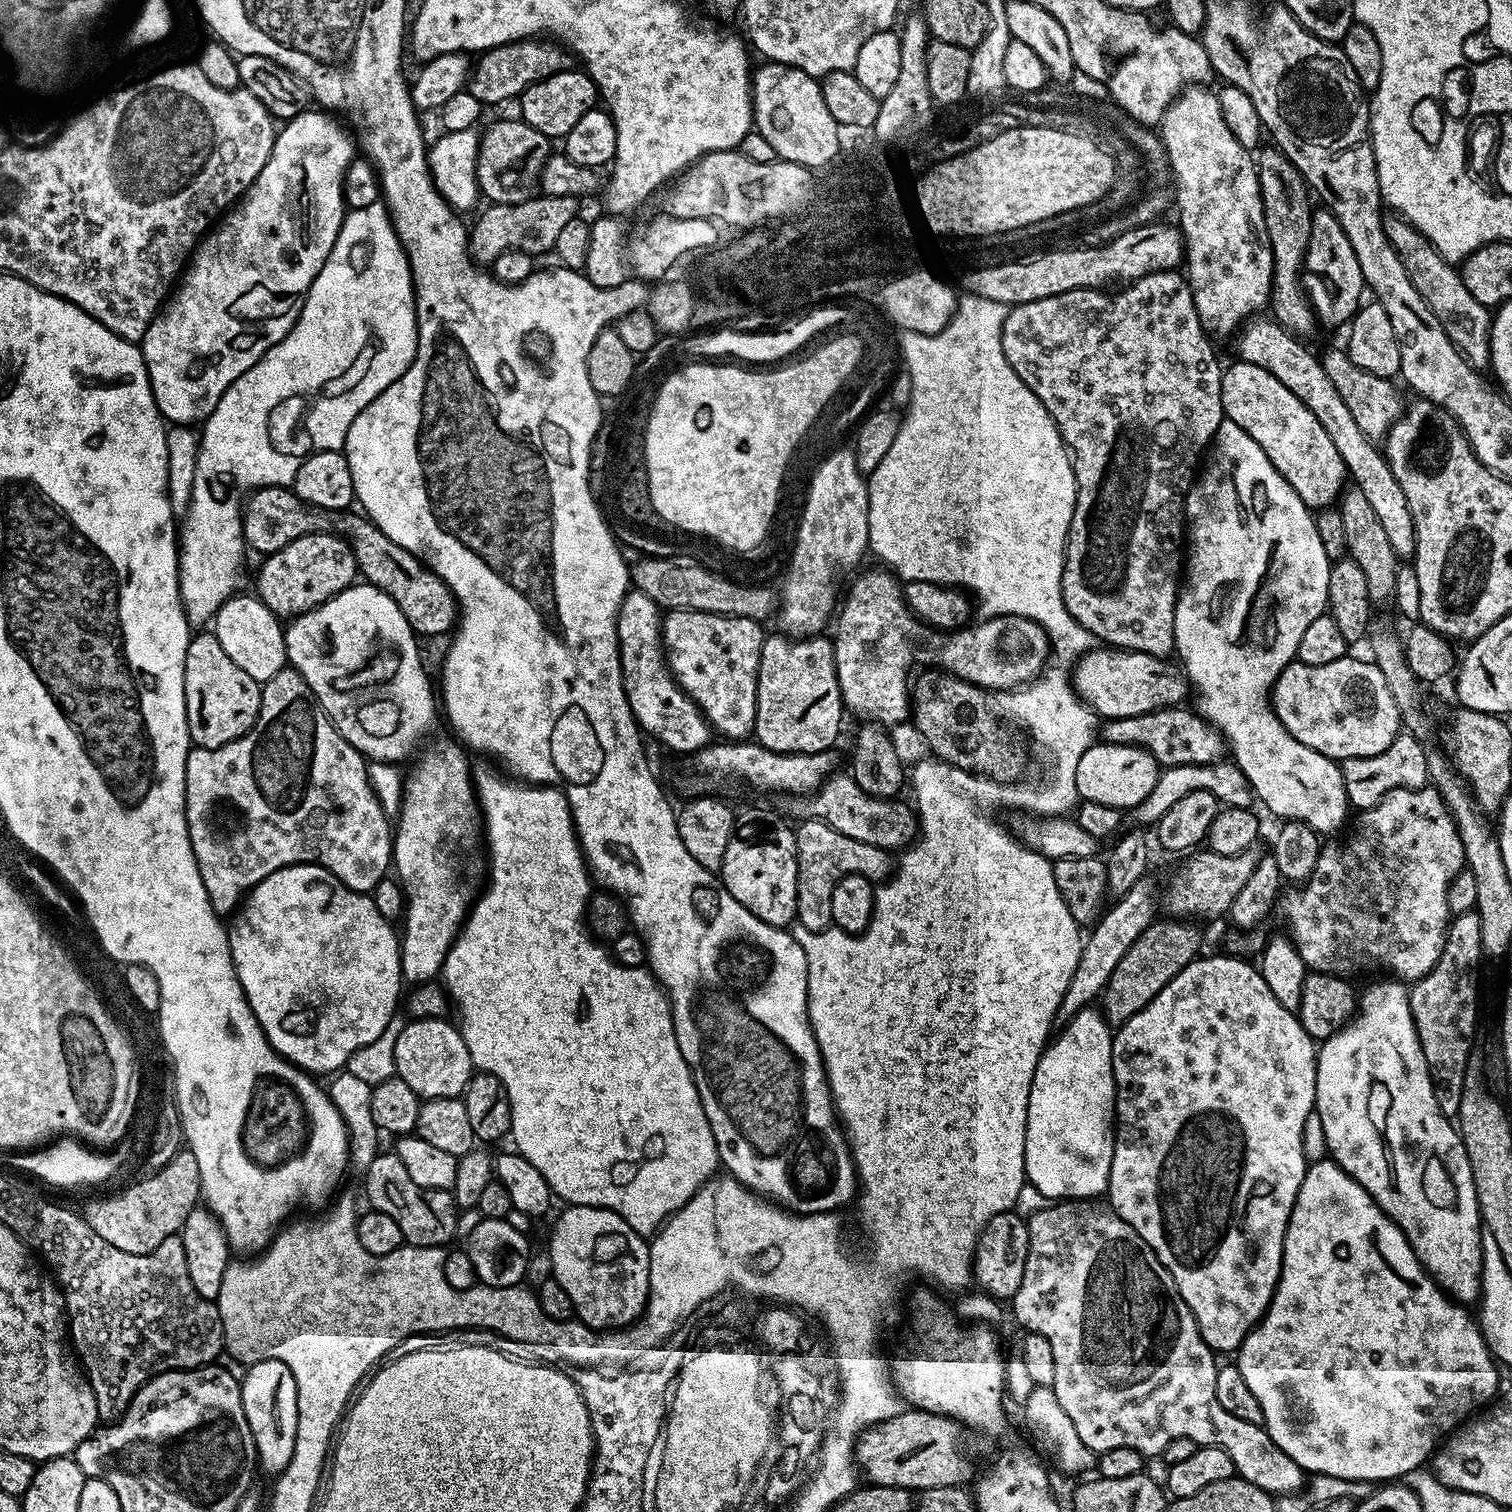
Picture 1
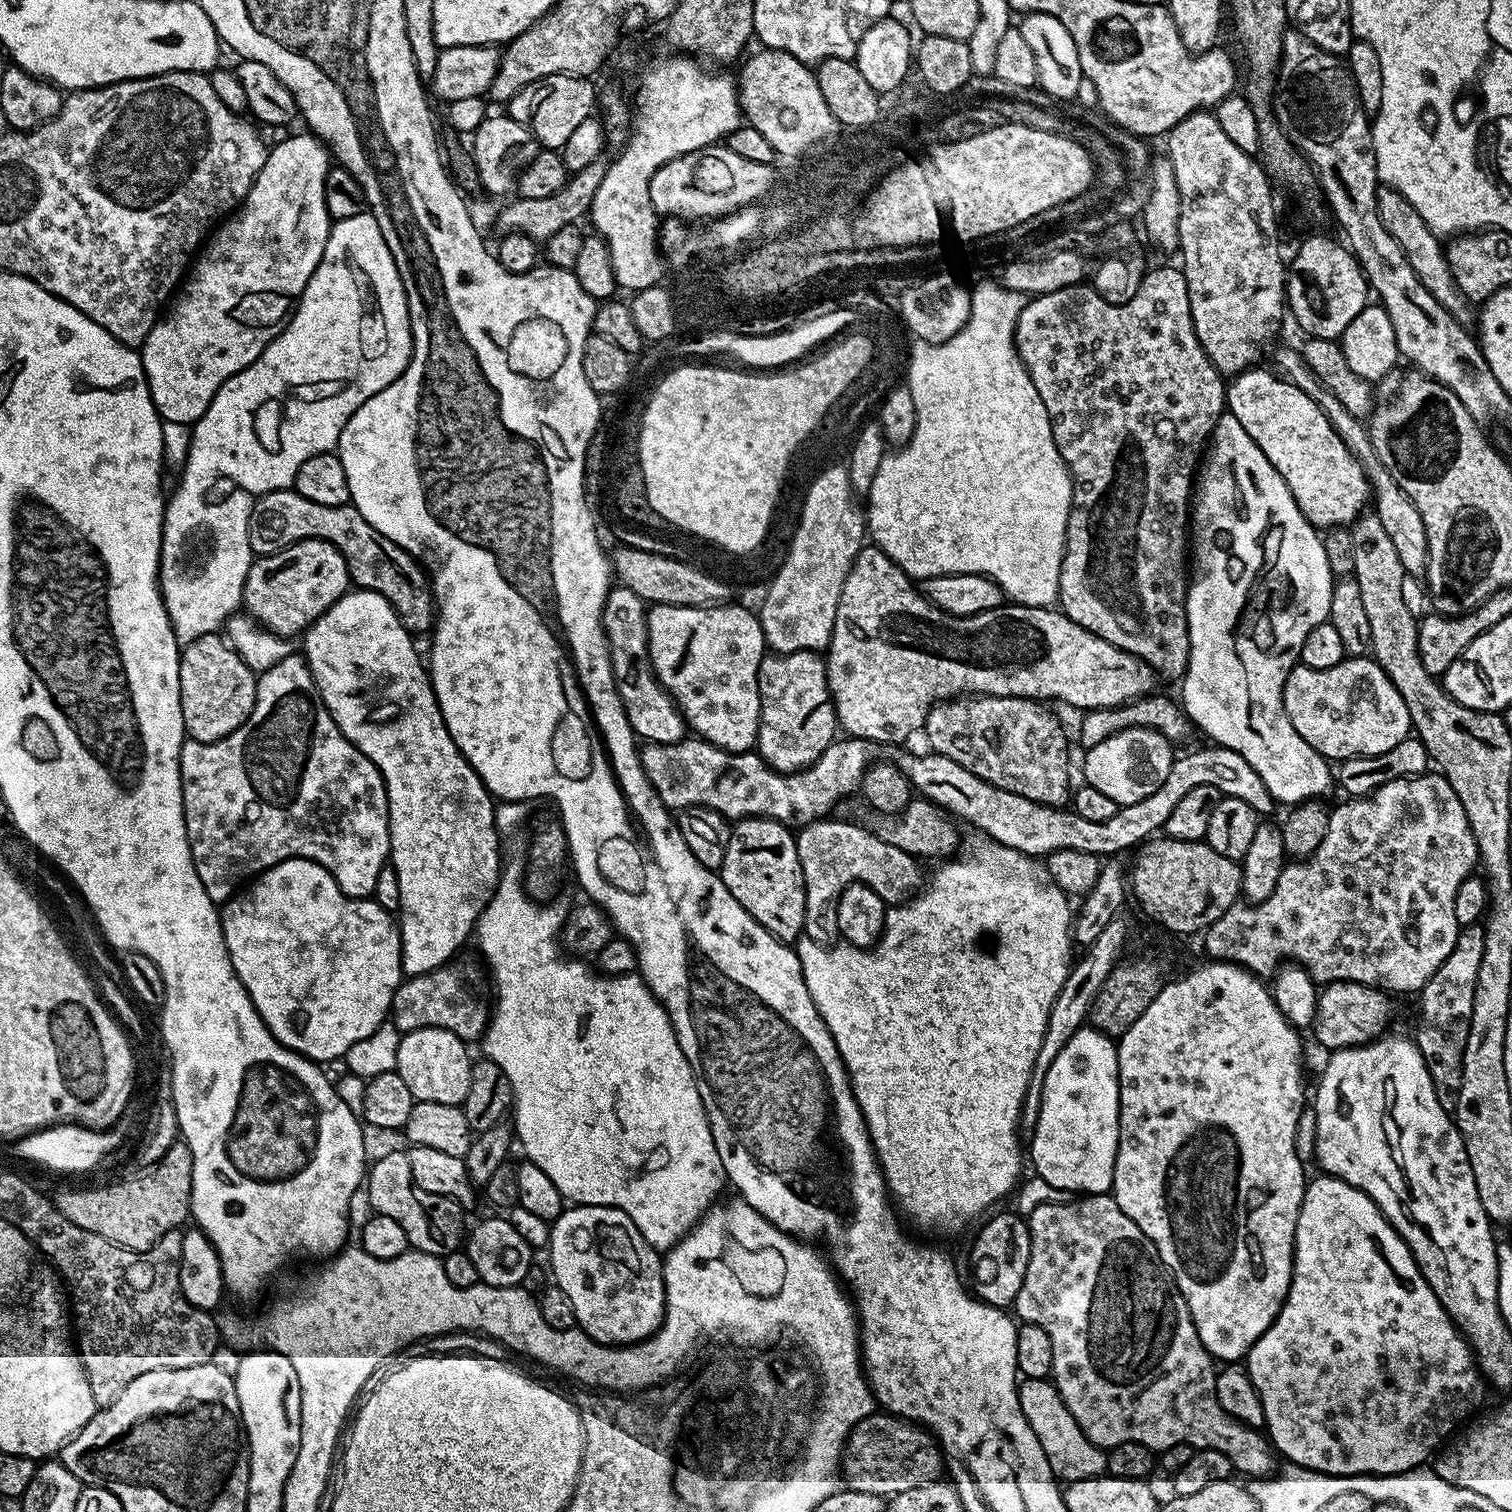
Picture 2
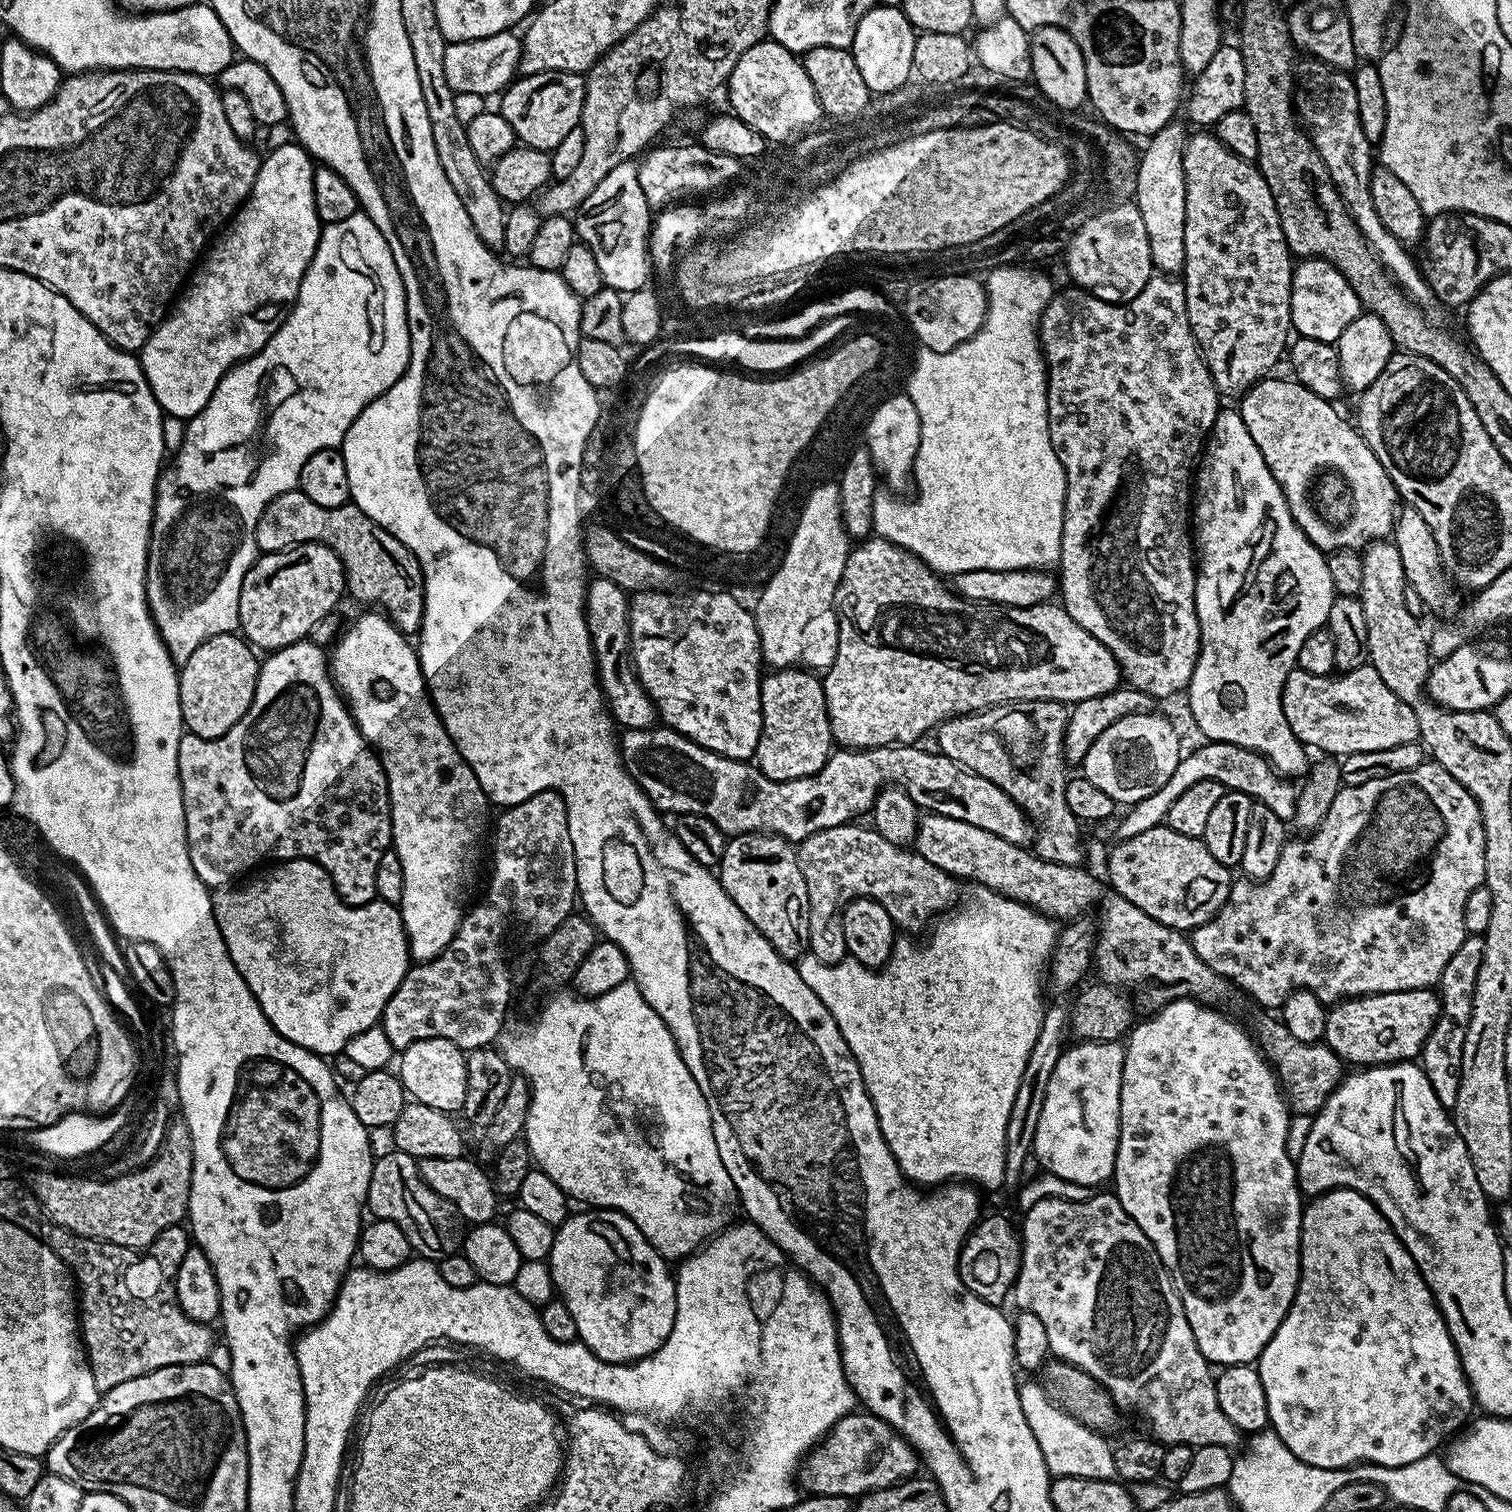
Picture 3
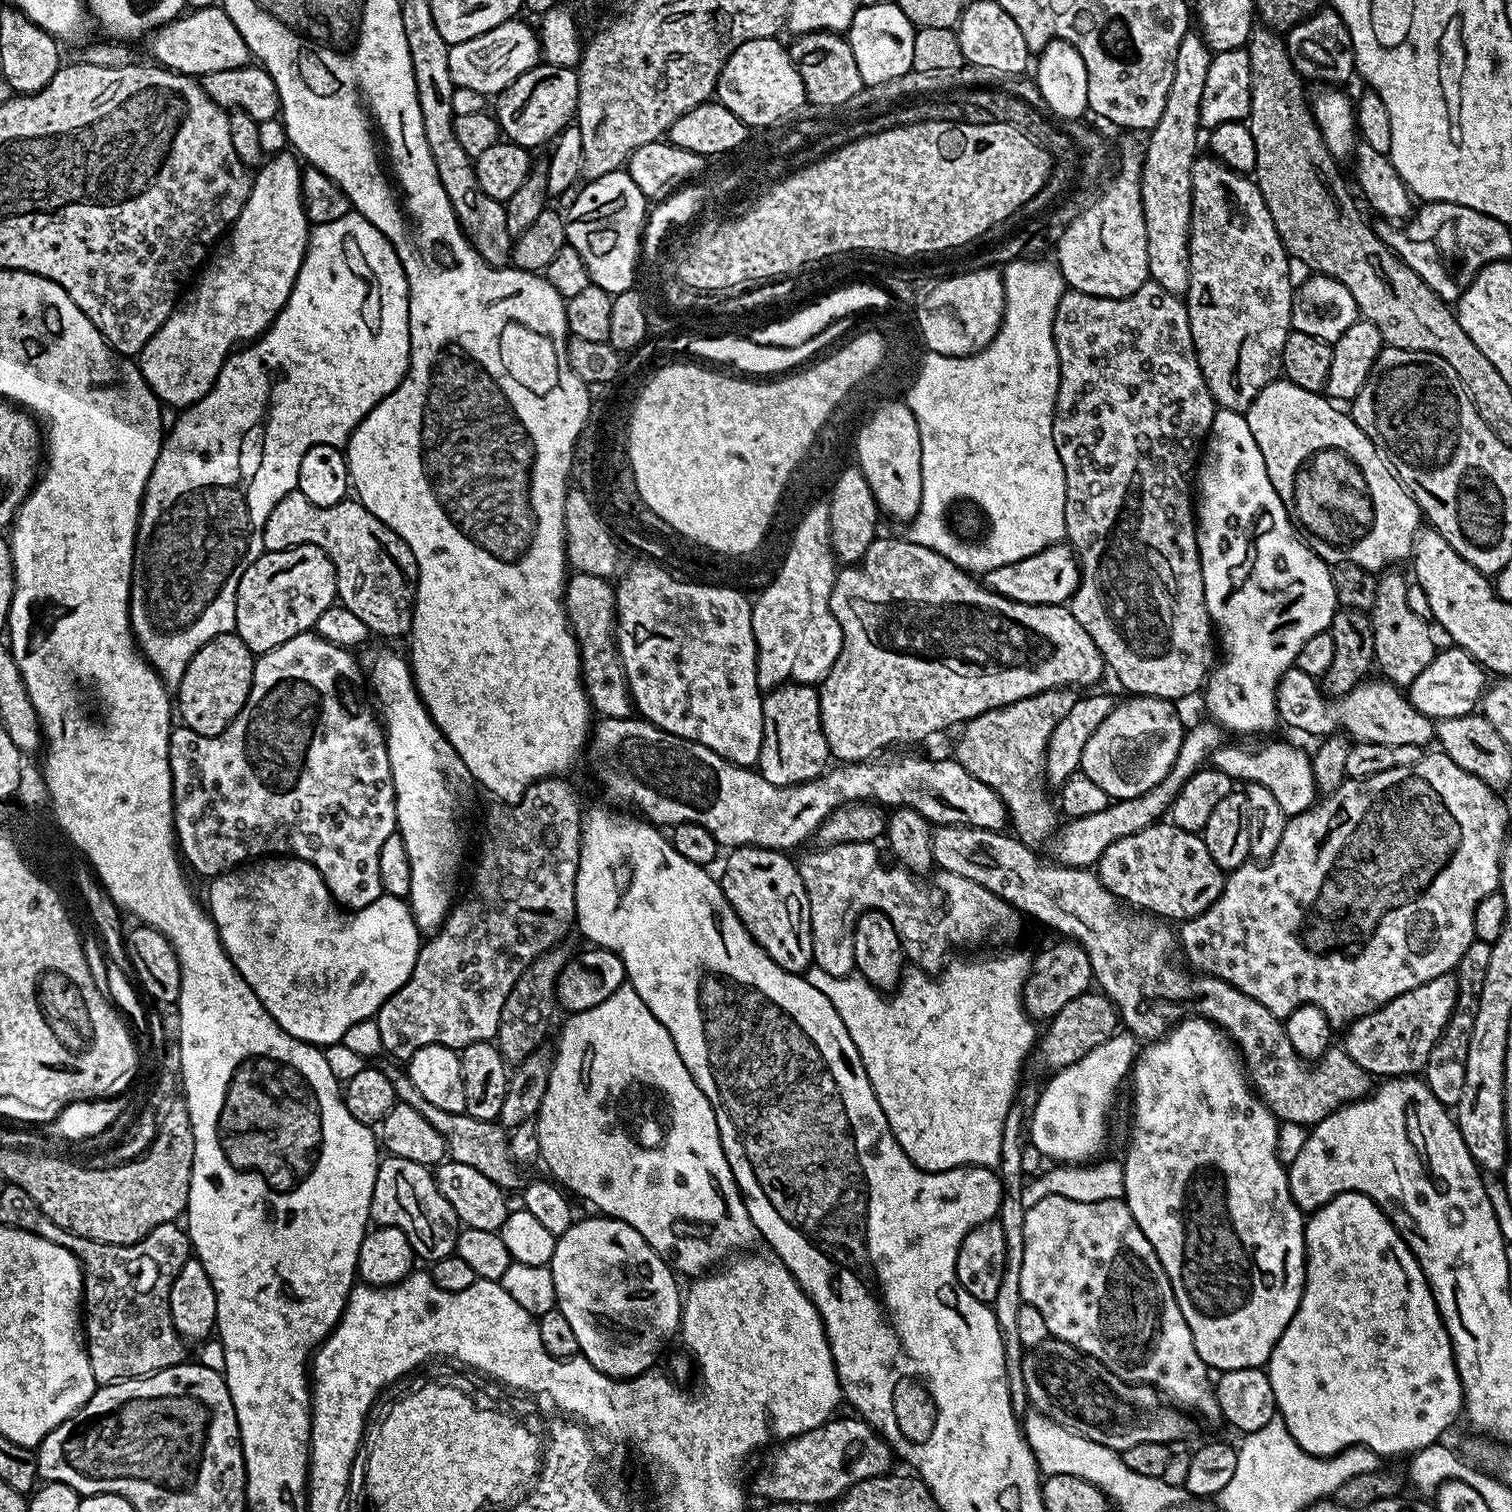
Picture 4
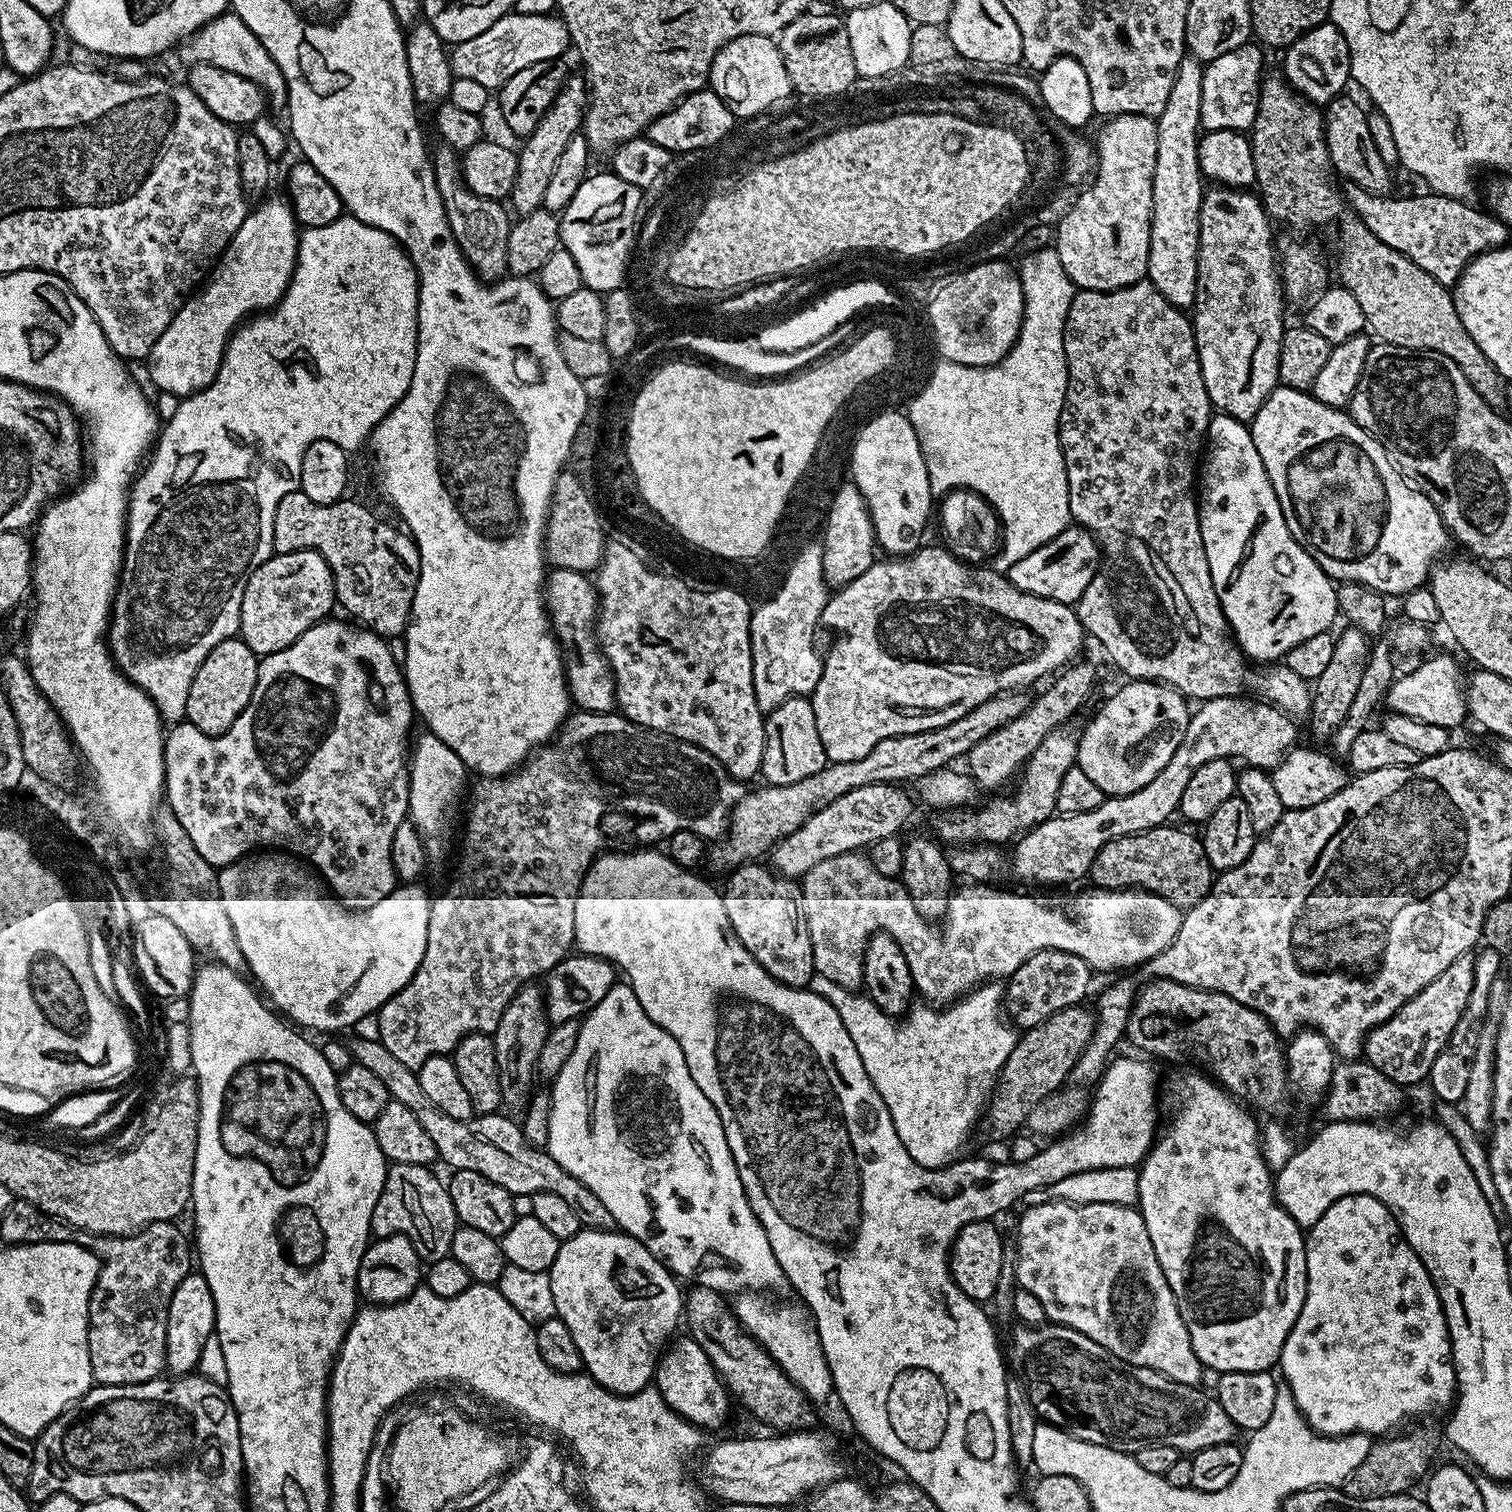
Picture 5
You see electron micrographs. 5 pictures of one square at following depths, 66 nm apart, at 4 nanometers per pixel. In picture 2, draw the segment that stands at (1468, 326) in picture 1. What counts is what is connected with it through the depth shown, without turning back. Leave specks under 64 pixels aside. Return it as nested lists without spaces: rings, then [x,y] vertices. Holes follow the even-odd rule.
[[[1377,187],[1376,209],[1378,218],[1382,218],[1382,226],[1386,226],[1390,238],[1394,238],[1394,242],[1398,242],[1402,254],[1406,254],[1406,262],[1410,262],[1410,270],[1414,270],[1418,282],[1422,282],[1422,286],[1426,286],[1426,290],[1430,290],[1430,294],[1434,294],[1437,302],[1459,324],[1471,325],[1471,320],[1472,323],[1474,320],[1473,305],[1469,304],[1468,299],[1462,296],[1460,289],[1456,287],[1454,274],[1448,265],[1446,248],[1441,237],[1428,228],[1422,214],[1418,214],[1418,210],[1414,210],[1414,206],[1410,206],[1410,202],[1406,202],[1406,198],[1392,188]]]

